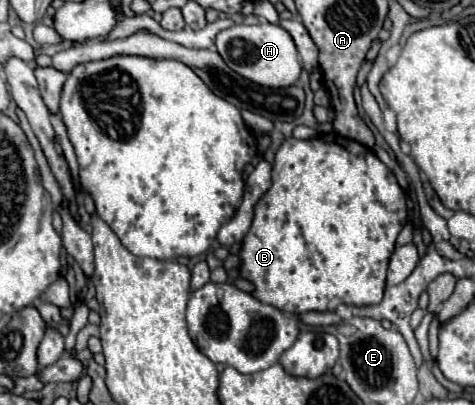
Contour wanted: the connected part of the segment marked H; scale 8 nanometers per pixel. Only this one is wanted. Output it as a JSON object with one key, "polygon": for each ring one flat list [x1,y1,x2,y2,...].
{"polygon":[[257,23,257,25,233,25,225,31,221,31,215,39,217,51,223,57,223,61,241,77,263,85,271,89,291,87,297,83,301,75,301,63,299,53,295,47,293,37,281,27,273,23]]}

